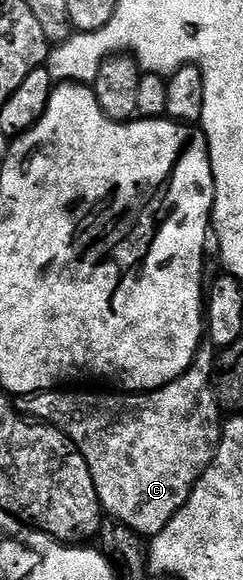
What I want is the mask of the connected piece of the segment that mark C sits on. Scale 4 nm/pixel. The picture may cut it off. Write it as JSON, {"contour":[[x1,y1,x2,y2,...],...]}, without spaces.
{"contour":[[201,346,186,373,156,391,87,395,80,391,84,389,57,389,21,398,18,406,27,418,50,423,74,441,86,465,90,465,100,506,115,522,126,524,141,537,151,537,158,534,182,509,220,444,222,408,216,402,216,390,212,387,212,369,216,365,217,354,217,348]]}

